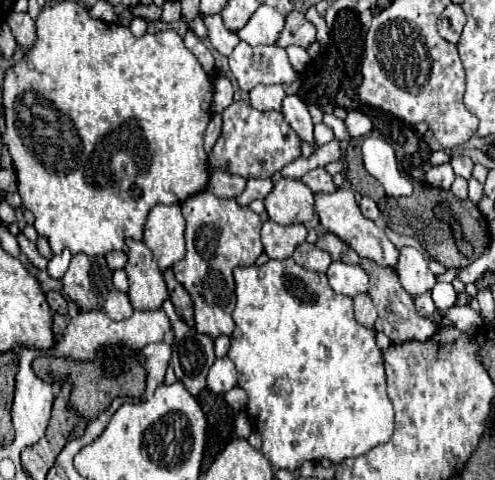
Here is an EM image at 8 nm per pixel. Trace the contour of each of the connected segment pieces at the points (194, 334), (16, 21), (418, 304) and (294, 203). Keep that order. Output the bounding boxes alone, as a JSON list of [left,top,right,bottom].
[[163,300,215,396],[7,14,37,52],[415,292,435,318],[265,180,313,226]]

